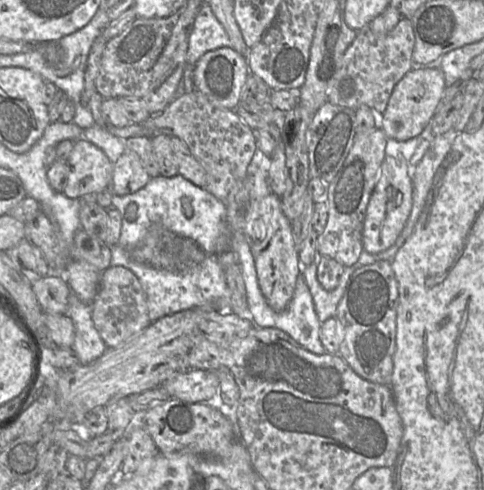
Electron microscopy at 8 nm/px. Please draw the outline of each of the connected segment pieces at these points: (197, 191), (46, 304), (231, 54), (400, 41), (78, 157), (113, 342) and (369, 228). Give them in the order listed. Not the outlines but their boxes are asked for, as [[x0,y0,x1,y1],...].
[[112,174,232,255],[32,275,71,314],[194,47,250,110],[327,17,415,114],[63,137,114,199],[92,266,152,348],[362,152,412,254]]

